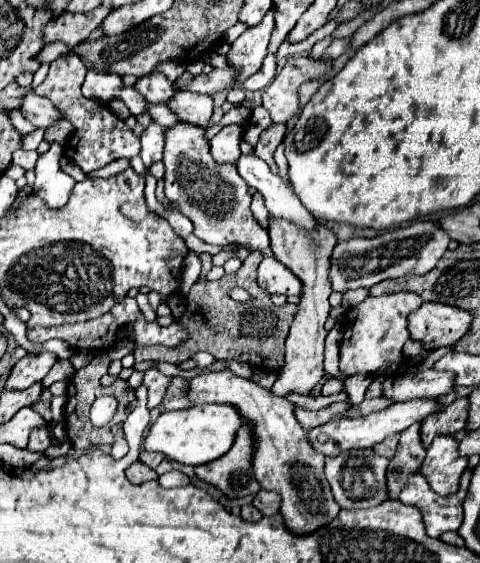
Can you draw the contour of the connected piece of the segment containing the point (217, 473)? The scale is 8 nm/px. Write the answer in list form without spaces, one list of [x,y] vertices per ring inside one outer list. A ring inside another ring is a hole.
[[[245,424],[237,431],[231,450],[209,464],[197,466],[195,476],[221,490],[225,498],[245,498],[259,492],[259,484],[251,472],[253,433]]]

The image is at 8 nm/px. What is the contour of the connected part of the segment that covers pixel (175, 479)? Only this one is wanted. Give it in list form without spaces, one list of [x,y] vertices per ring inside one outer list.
[[[171,470],[163,476],[159,476],[159,484],[163,488],[177,488],[177,486],[187,486],[189,484],[189,478],[183,476],[179,470]]]

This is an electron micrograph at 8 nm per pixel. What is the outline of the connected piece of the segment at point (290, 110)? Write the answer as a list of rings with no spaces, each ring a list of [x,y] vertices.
[[[291,56],[275,80],[263,94],[263,106],[269,110],[275,124],[285,124],[299,108],[299,84],[319,78],[331,70],[331,62],[309,60],[307,56]]]

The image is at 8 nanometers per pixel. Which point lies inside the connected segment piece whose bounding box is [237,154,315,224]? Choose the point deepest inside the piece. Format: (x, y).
(279, 198)

